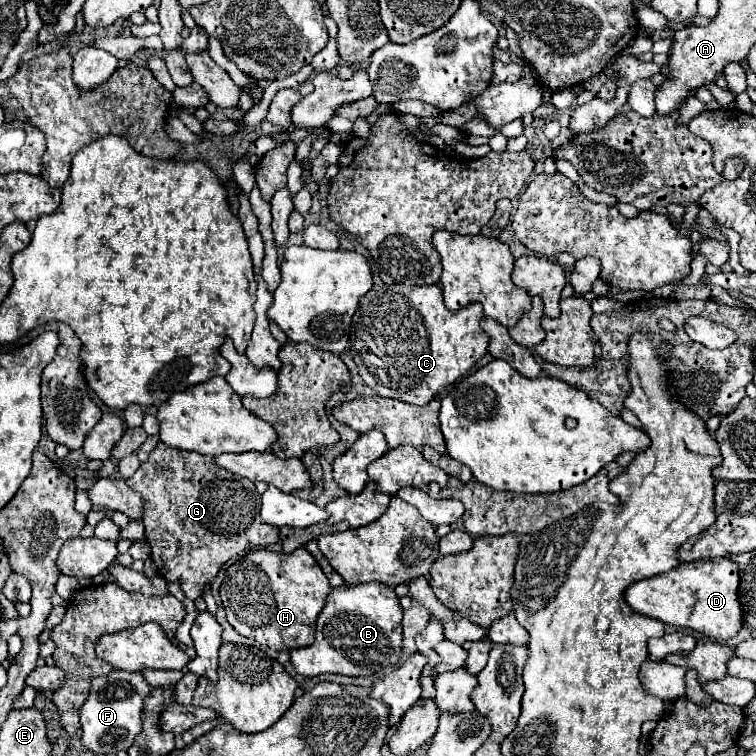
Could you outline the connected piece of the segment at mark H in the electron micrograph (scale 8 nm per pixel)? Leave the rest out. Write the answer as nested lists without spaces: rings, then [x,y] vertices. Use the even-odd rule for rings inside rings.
[[[261,548],[227,566],[219,596],[229,624],[241,636],[273,650],[293,650],[313,644],[315,620],[329,592],[327,576],[305,548],[297,548],[291,554]]]

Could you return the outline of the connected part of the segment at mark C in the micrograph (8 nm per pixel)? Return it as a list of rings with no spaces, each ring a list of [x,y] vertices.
[[[437,284],[373,286],[357,306],[351,322],[349,354],[361,378],[369,378],[371,390],[415,406],[425,406],[445,386],[465,376],[485,356],[489,336],[479,326],[483,306],[471,302],[453,312],[443,304]]]

